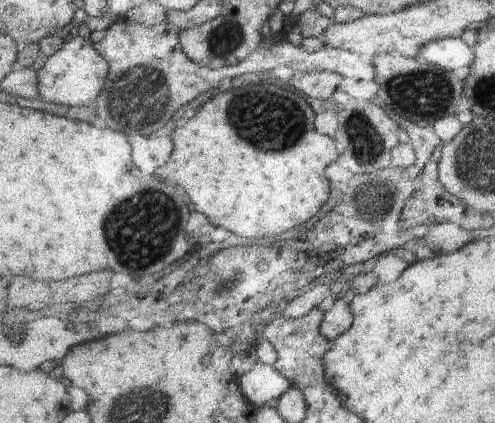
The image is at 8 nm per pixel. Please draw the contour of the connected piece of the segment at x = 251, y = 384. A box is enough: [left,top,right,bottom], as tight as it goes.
[239,362,291,407]

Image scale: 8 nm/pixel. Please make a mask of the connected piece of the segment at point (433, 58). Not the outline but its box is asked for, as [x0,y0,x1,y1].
[419,37,475,72]

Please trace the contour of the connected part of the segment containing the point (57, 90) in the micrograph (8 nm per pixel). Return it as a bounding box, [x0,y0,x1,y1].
[38,35,109,106]

